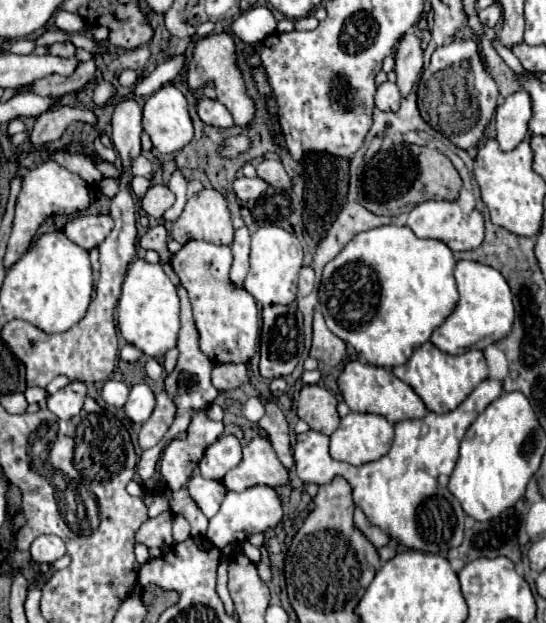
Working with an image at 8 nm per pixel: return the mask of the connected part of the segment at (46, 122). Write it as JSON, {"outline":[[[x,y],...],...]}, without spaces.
{"outline":[[[60,105],[56,109],[46,111],[40,117],[36,117],[34,129],[30,133],[32,147],[38,149],[38,147],[44,147],[44,145],[56,141],[72,121],[94,123],[96,115],[92,111],[80,111],[80,109],[74,109],[74,107],[68,107],[68,105]]]}

